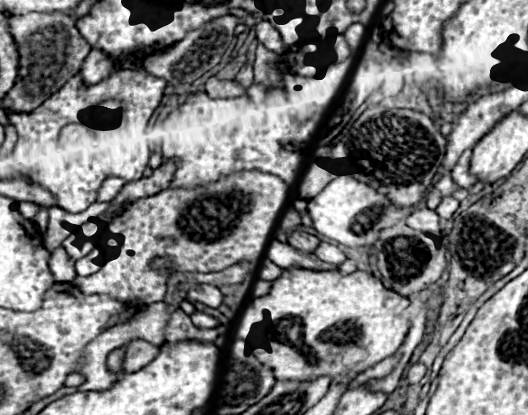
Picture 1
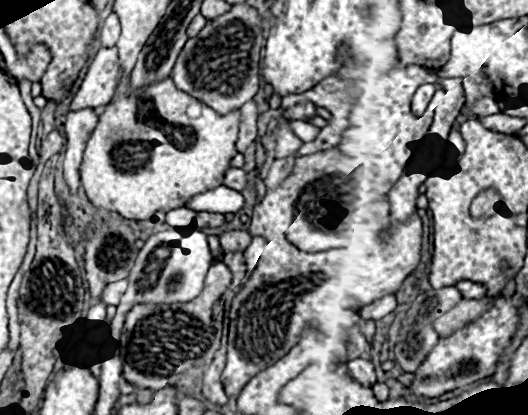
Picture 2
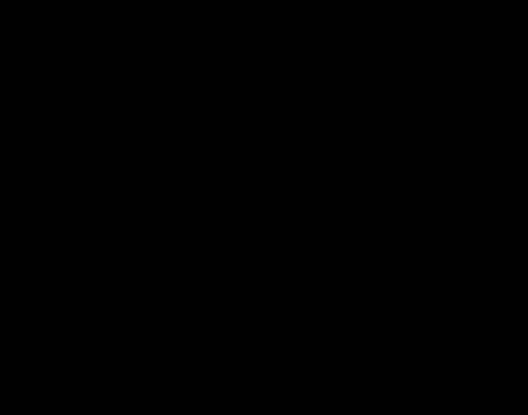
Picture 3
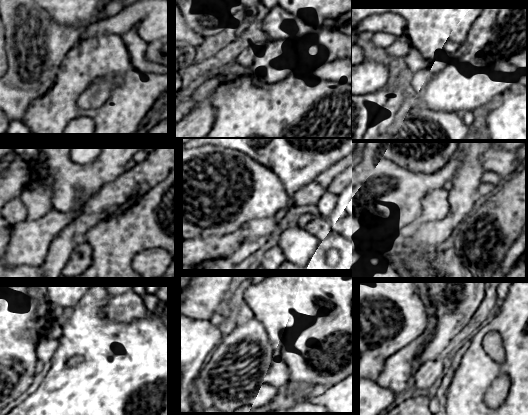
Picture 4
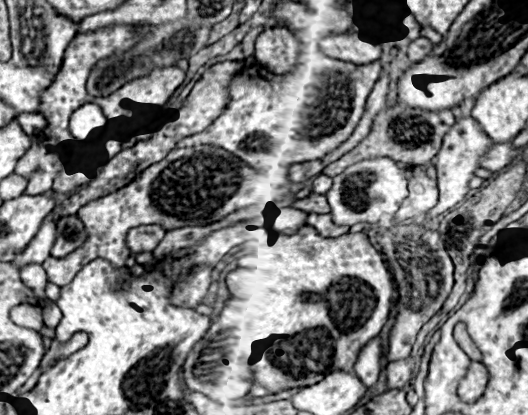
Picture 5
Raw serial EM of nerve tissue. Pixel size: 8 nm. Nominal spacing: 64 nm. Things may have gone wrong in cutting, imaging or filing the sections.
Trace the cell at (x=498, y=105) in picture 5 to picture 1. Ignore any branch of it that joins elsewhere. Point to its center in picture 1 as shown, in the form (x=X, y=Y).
(x=499, y=153)

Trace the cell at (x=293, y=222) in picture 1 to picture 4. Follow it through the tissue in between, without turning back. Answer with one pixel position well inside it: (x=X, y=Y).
(x=310, y=194)

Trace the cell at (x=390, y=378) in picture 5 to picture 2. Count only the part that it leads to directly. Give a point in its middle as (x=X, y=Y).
(x=51, y=144)

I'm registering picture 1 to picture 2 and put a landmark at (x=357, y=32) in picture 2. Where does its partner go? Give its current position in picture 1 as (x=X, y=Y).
(x=122, y=368)

